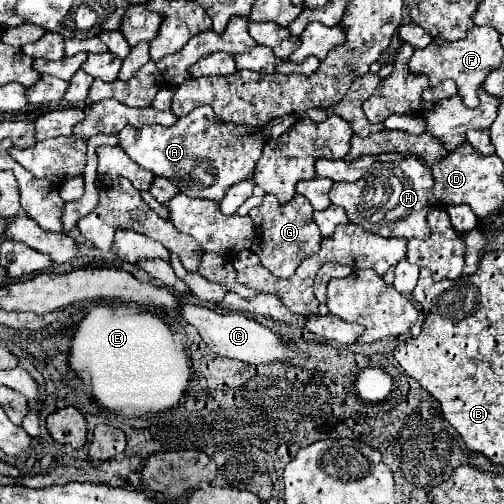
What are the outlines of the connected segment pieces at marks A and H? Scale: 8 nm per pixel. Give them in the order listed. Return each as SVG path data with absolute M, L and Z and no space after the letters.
M210 106L192 110L188 116L178 118L170 128L150 124L140 130L124 128L118 134L118 146L122 146L138 166L154 172L156 176L168 178L186 196L216 202L224 198L232 184L248 178L262 154L264 142L266 136L260 128L218 122Z
M406 156L400 162L374 162L358 182L338 182L330 190L330 200L334 206L342 206L348 220L366 228L368 232L392 238L420 238L426 240L430 228L426 224L426 216L432 208L438 206L434 192L434 176L432 170L422 164L416 156Z

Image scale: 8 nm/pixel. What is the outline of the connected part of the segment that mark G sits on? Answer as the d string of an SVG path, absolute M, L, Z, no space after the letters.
M266 194L262 204L250 210L254 222L254 240L250 250L260 256L262 266L266 266L276 278L292 276L304 258L320 250L322 234L312 220L312 212L314 208L300 194L296 194L288 204L280 204L276 196Z

